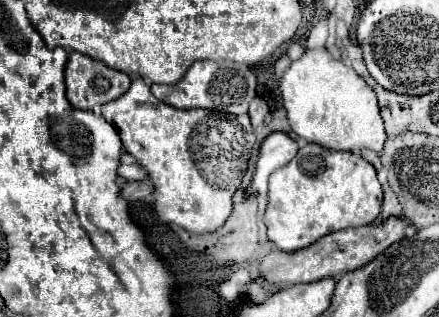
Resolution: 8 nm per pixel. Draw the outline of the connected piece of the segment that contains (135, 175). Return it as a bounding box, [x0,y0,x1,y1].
[118,159,146,181]

